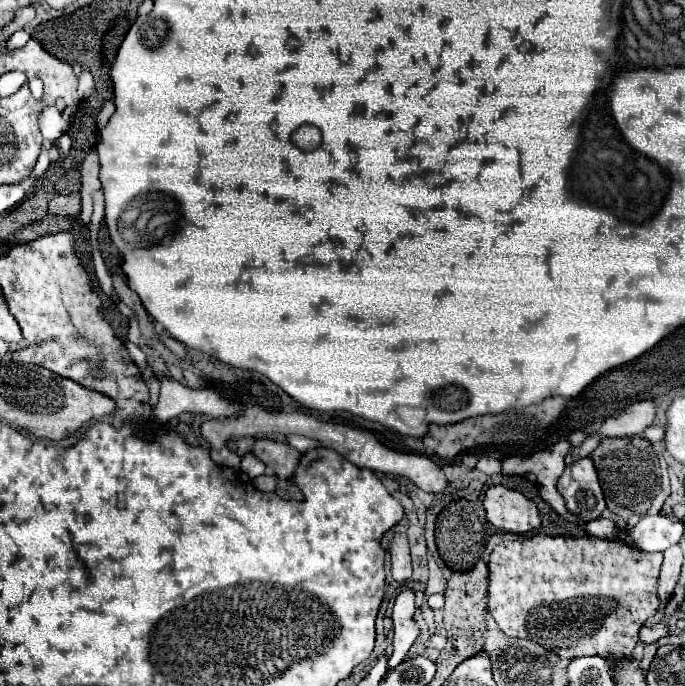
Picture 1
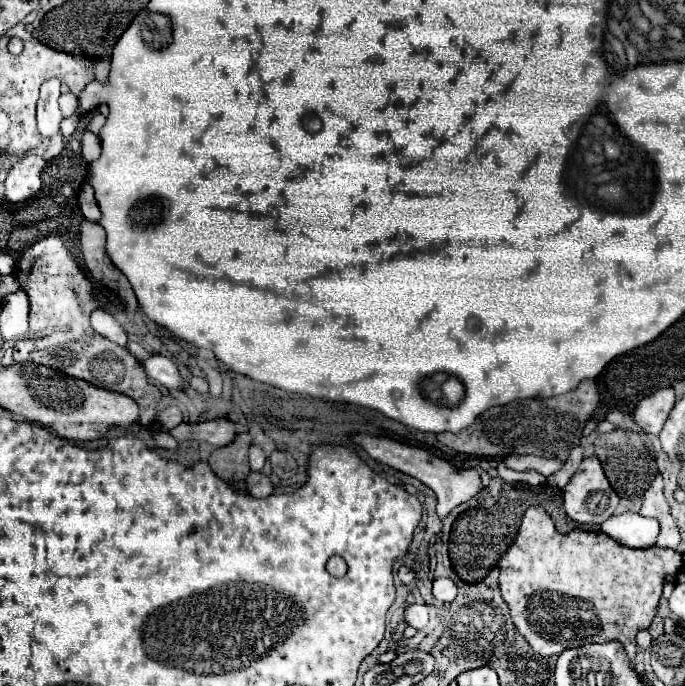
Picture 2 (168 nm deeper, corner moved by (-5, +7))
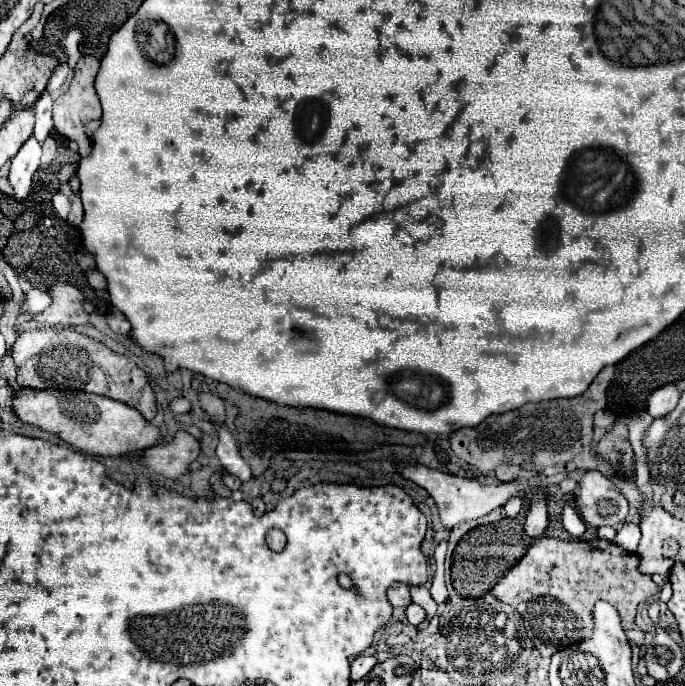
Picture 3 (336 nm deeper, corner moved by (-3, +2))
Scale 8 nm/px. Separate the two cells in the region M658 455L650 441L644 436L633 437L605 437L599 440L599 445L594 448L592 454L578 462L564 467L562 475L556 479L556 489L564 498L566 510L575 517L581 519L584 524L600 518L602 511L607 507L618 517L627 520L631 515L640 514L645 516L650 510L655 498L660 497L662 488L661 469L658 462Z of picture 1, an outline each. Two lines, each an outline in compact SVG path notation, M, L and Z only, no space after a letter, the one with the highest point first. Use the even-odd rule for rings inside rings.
M644 436L605 437L599 440L599 445L589 457L596 468L606 506L614 515L624 520L635 513L645 516L654 499L660 497L663 487L660 487L659 456Z
M590 457L579 459L578 462L564 467L562 475L556 479L556 489L564 498L566 510L581 519L584 524L600 518L607 506L598 474Z

